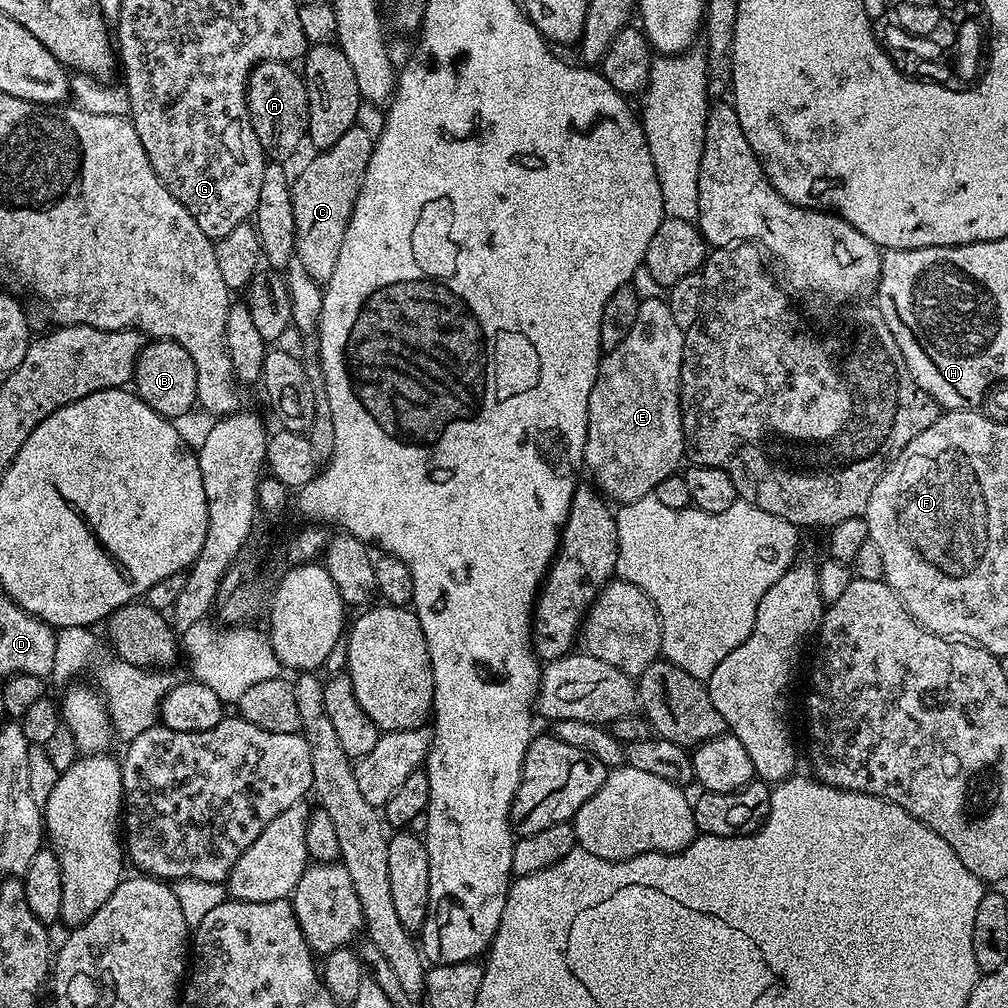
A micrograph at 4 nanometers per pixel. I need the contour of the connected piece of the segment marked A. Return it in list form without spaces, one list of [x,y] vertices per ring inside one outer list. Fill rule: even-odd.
[[[267,60],[253,68],[248,76],[248,113],[258,134],[265,157],[272,162],[288,162],[306,140],[308,131],[308,99],[304,77],[291,63]]]

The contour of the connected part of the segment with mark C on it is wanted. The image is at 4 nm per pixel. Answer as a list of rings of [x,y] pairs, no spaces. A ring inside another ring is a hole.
[[[363,126],[346,130],[334,146],[317,151],[316,157],[301,170],[295,173],[292,180],[292,205],[294,206],[294,230],[296,231],[295,259],[314,278],[316,283],[327,285],[328,279],[334,274],[334,266],[338,266],[338,250],[342,250],[342,238],[346,238],[346,230],[350,226],[350,218],[354,214],[354,202],[360,193],[362,178],[366,174],[366,166],[370,162],[373,133],[368,133]]]

